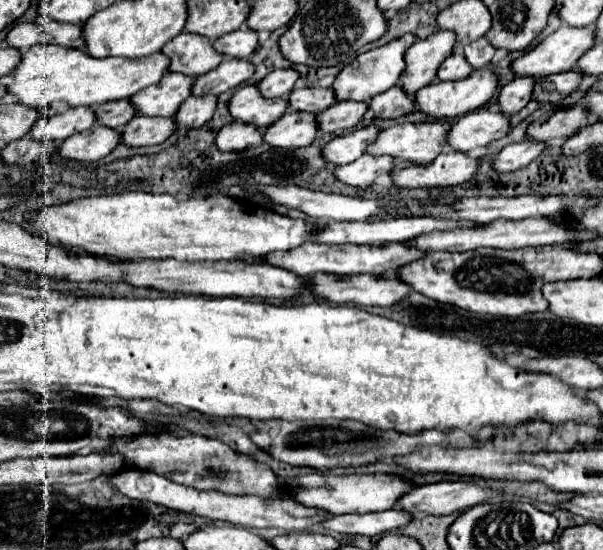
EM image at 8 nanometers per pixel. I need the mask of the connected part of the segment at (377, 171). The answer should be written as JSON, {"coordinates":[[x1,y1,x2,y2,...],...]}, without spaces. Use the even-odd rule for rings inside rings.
{"coordinates":[[364,154,346,166,338,166,334,174,344,184,366,188,378,176,392,172,392,164,396,164,396,160,392,160,392,156,368,156,368,154]]}

